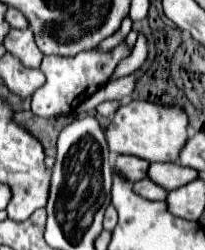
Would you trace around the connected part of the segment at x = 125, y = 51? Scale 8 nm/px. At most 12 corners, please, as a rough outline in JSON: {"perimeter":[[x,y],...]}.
{"perimeter":[[111,51],[43,57],[47,81],[33,93],[39,117],[73,113],[131,55]]}

